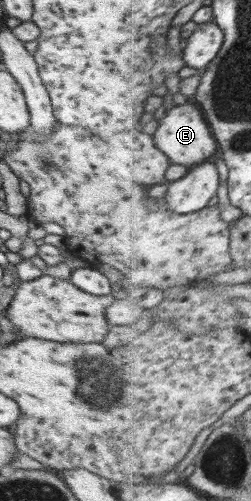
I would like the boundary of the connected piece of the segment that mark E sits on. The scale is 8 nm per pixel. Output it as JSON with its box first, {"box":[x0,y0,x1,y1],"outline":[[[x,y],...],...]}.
{"box":[151,103,217,166],"outline":[[[189,103],[172,107],[168,112],[155,112],[151,117],[151,129],[157,129],[155,143],[159,143],[159,150],[168,156],[173,164],[198,166],[203,162],[211,162],[215,159],[217,151],[216,137],[211,133],[205,121],[203,113]]]}

